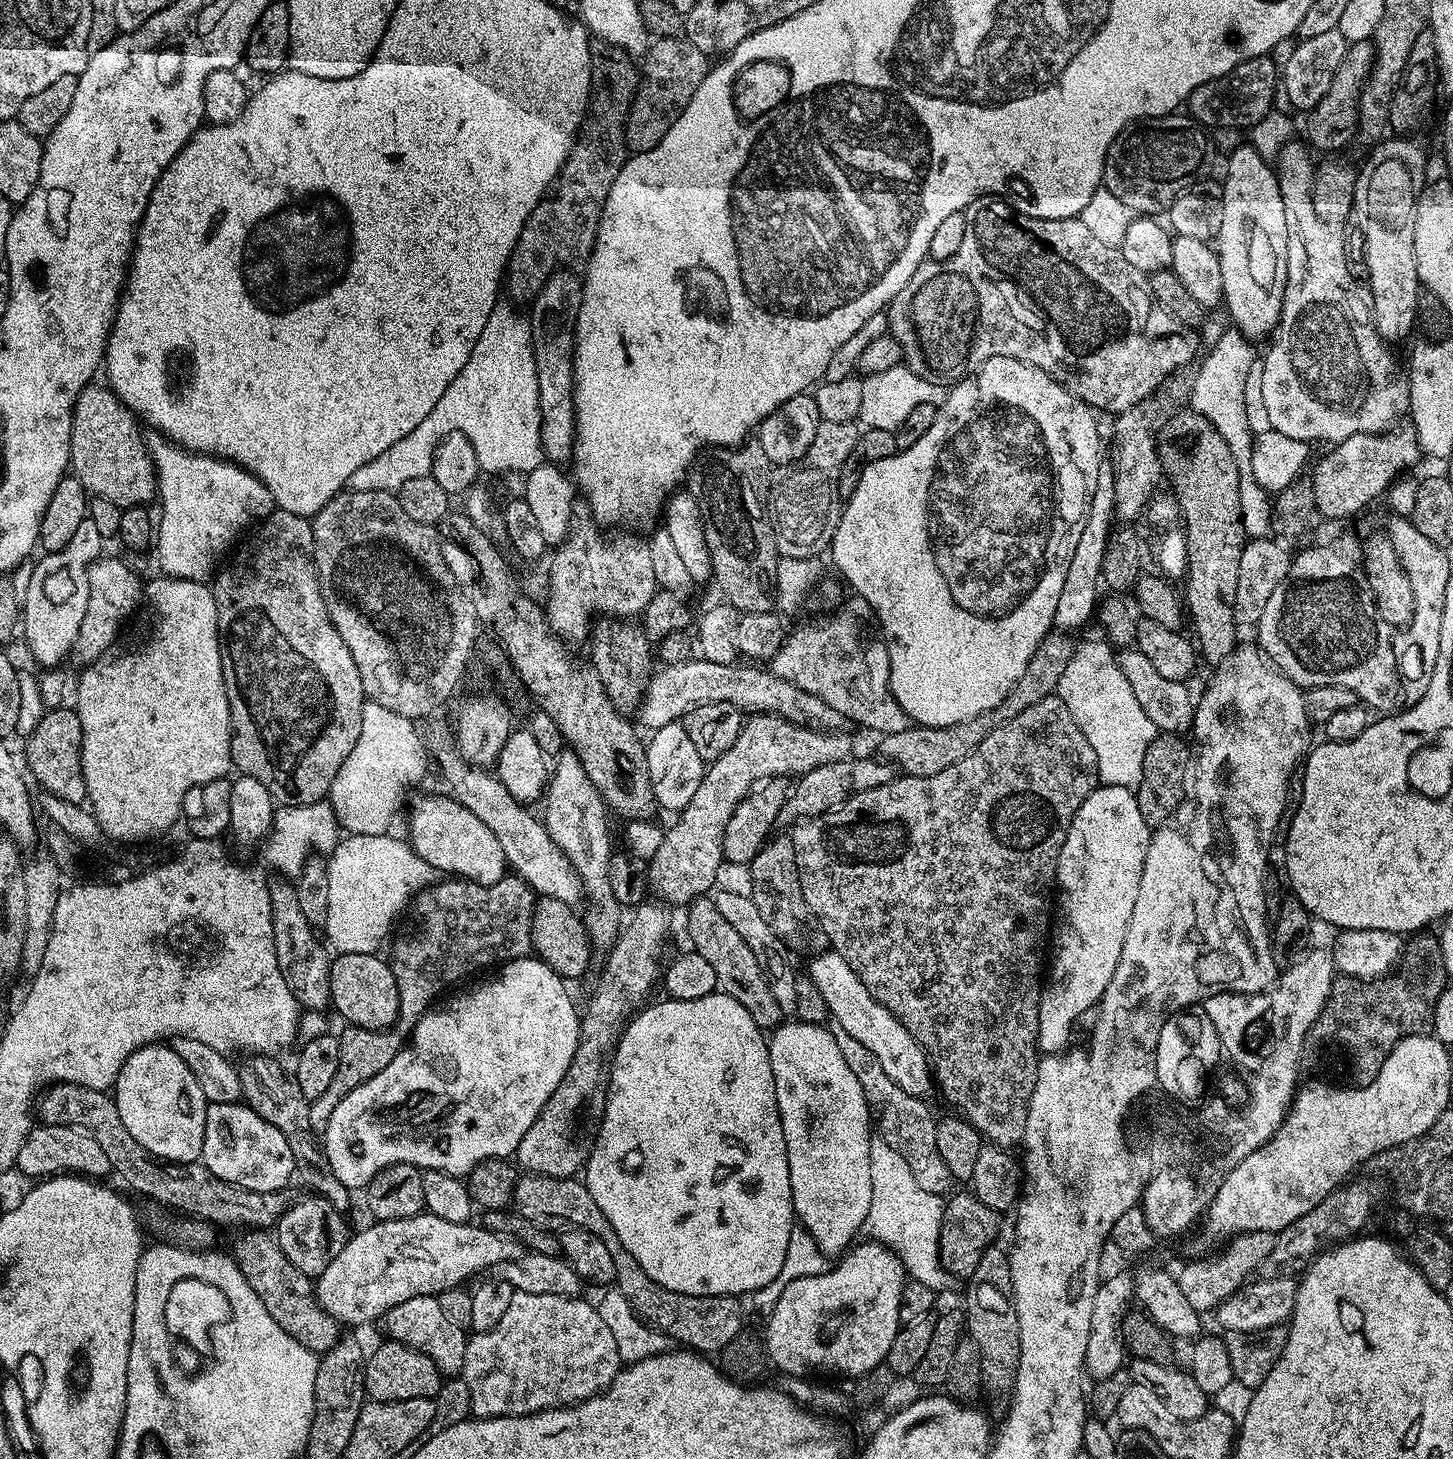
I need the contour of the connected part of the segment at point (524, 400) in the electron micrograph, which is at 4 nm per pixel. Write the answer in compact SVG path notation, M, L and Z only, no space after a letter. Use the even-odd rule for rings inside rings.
M497 302L466 366L446 386L446 394L438 398L438 406L402 438L402 442L394 442L390 450L382 450L378 458L370 458L366 466L354 470L350 481L355 490L374 490L375 492L399 493L405 480L429 475L432 471L432 456L444 437L452 432L461 432L464 437L474 446L474 454L480 463L481 473L487 472L521 472L527 474L539 468L543 452L540 449L540 402L538 400L538 370L534 366L534 346L532 345L532 325L529 317L520 312L515 312L510 305ZM404 452L406 461L414 465L408 468L401 476L392 476L396 472L396 455Z

